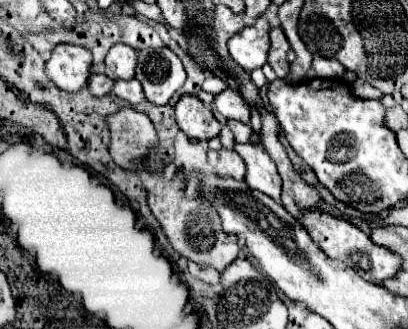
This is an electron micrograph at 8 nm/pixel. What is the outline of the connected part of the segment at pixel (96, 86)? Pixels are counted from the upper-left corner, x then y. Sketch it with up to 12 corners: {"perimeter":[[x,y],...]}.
{"perimeter":[[92,75],[88,91],[96,97],[110,93],[116,81],[106,75]]}

